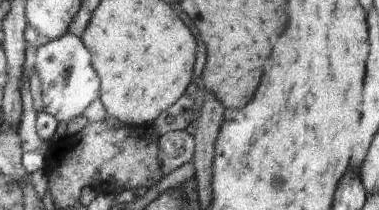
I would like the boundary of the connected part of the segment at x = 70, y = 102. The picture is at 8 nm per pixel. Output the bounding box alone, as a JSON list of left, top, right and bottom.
[35,33,100,123]

